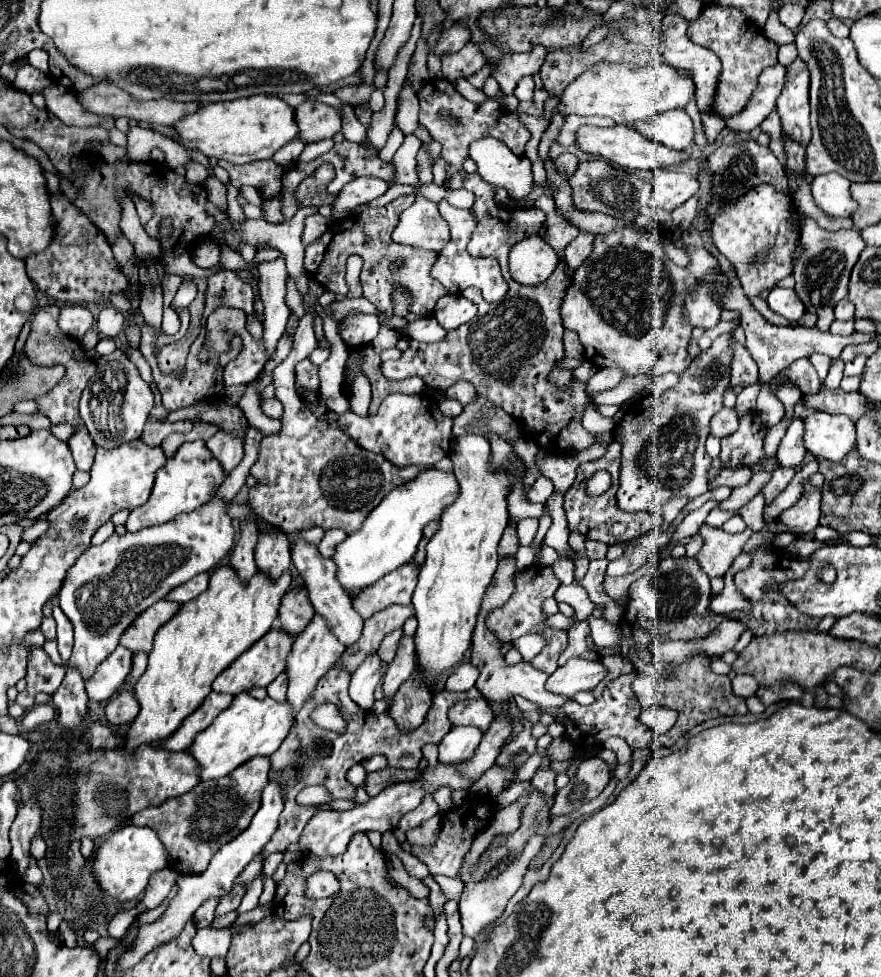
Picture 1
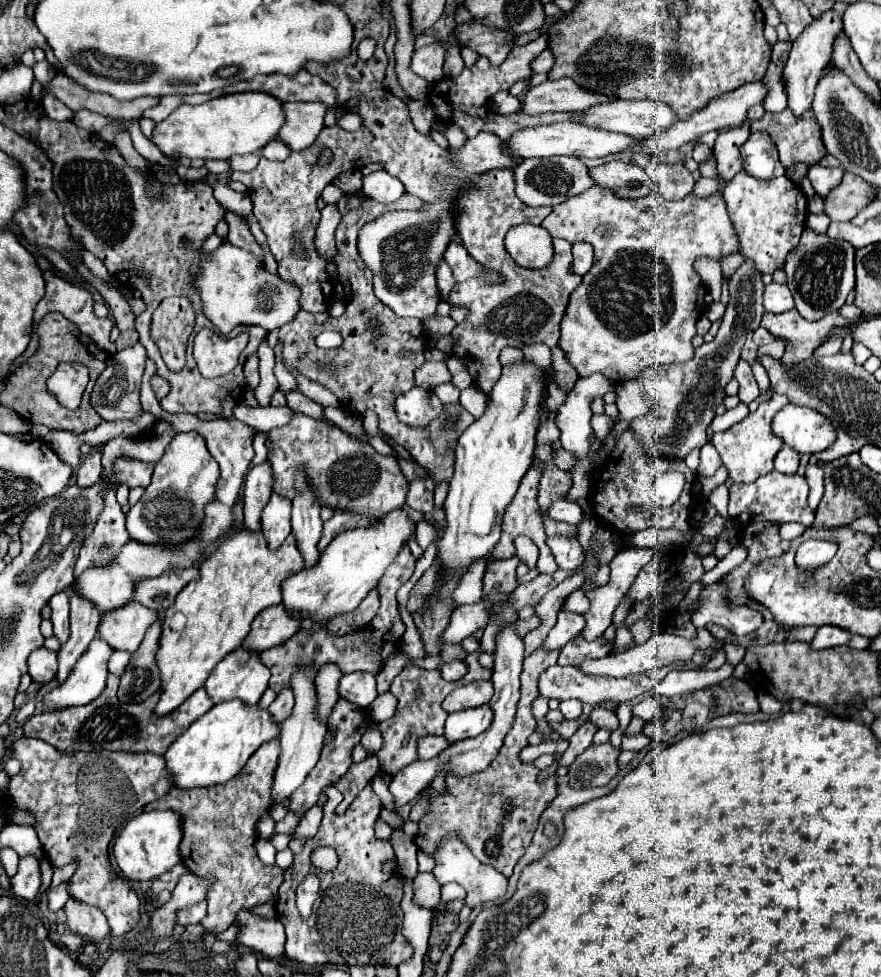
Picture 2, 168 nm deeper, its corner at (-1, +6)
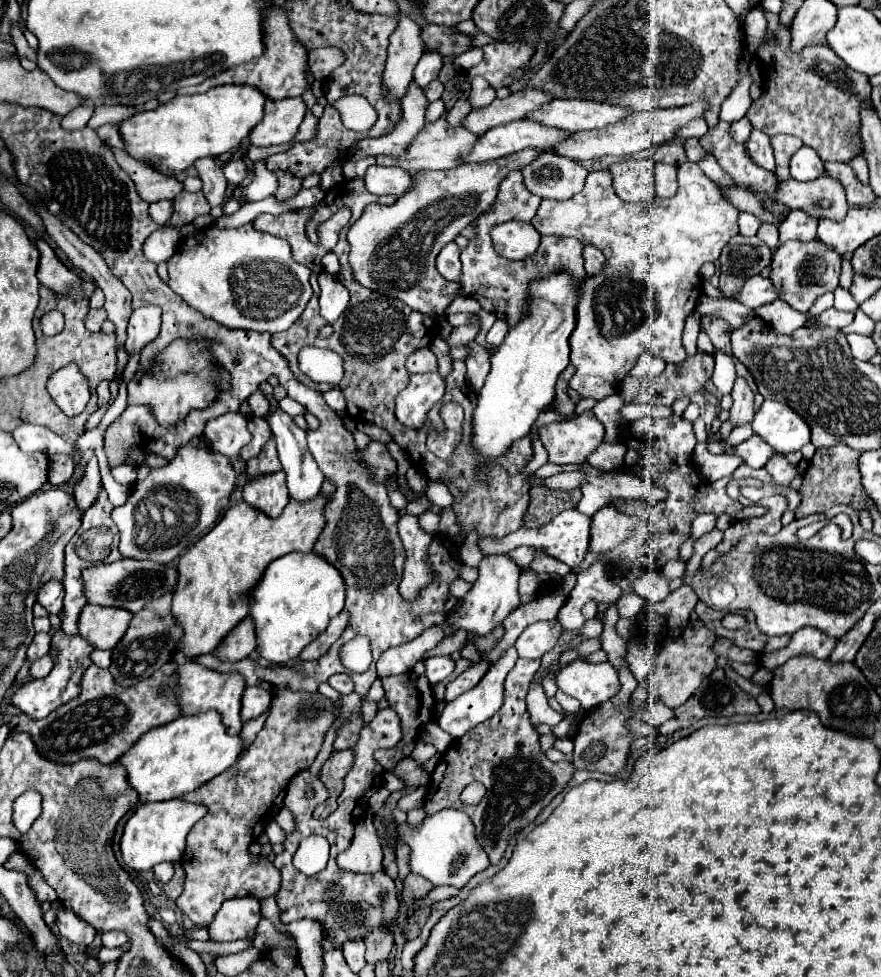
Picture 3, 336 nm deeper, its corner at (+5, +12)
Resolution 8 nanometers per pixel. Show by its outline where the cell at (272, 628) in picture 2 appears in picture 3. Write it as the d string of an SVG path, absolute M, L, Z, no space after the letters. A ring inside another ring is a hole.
M246 616L216 648L216 654L222 660L242 660L256 650L256 644L258 640L254 632L254 622L250 616Z

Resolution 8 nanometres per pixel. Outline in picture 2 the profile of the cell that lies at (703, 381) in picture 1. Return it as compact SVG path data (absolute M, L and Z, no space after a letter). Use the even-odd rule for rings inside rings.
M742 262L738 270L728 280L730 302L726 306L722 326L716 338L710 344L702 344L696 348L692 360L684 364L662 366L658 372L658 388L652 400L652 410L636 420L632 420L630 428L638 434L644 450L648 454L666 456L666 458L684 458L690 450L702 448L706 438L706 428L716 414L716 406L724 400L724 388L732 380L734 368L740 360L740 350L748 336L748 330L760 326L760 318L764 314L762 306L762 272L754 270L754 262Z

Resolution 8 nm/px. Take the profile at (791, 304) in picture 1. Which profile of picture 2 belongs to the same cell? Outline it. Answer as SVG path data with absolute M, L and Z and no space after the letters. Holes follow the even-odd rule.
M770 282L770 284L764 286L762 304L764 304L764 310L772 312L772 314L780 314L780 312L794 308L790 288L786 284L778 284L778 282Z

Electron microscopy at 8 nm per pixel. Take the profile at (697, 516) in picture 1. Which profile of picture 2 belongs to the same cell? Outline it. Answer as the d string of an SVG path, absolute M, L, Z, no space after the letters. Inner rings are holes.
M711 443L710 446L702 446L702 450L700 450L698 474L700 474L700 476L712 476L720 466L722 466L722 460L720 460L716 448L714 448Z

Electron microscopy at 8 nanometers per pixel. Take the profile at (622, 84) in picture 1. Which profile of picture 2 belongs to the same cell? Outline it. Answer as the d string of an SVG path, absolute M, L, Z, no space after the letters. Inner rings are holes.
M560 78L546 80L540 86L528 88L522 98L520 112L528 116L540 116L546 112L574 112L610 100L612 98L578 88L570 78Z

